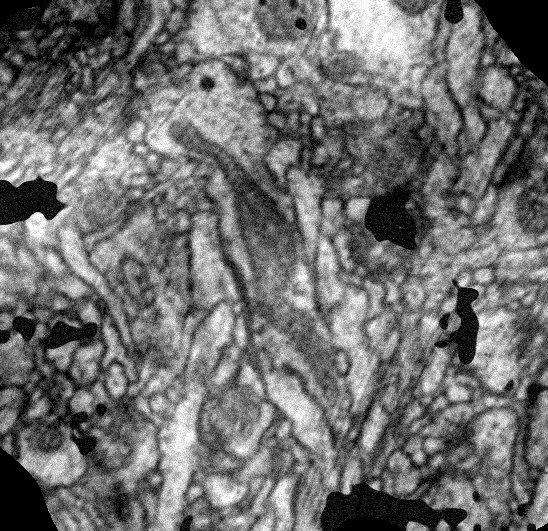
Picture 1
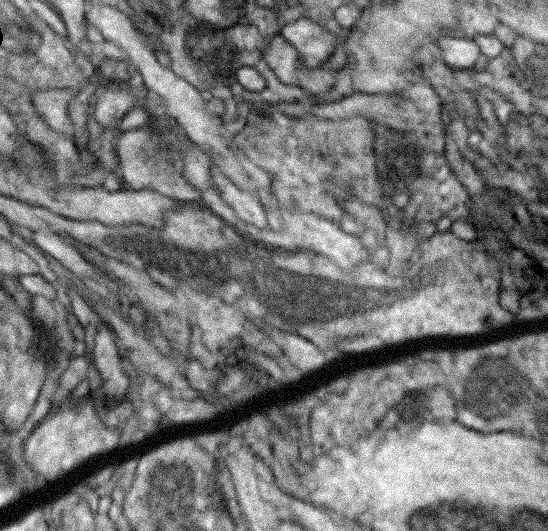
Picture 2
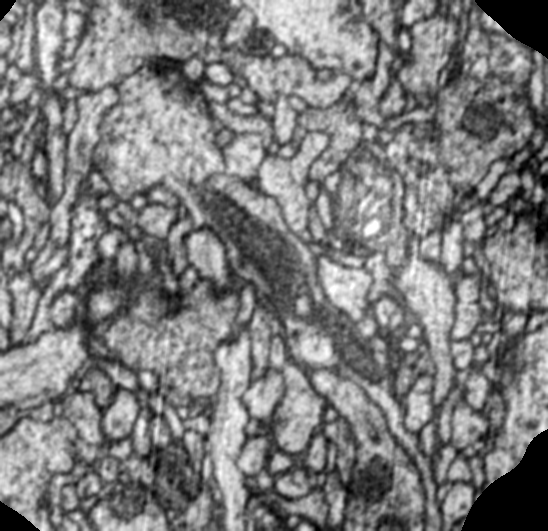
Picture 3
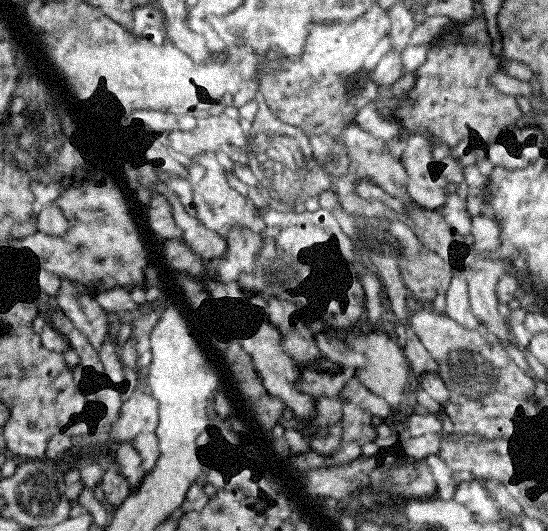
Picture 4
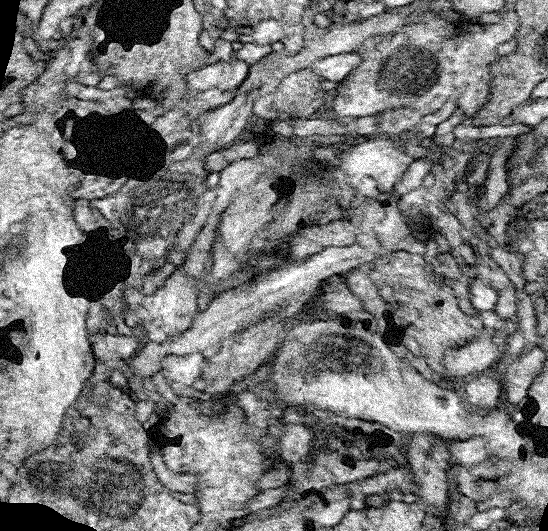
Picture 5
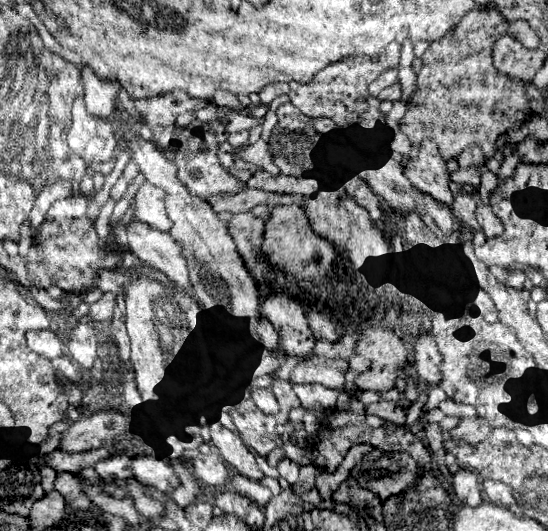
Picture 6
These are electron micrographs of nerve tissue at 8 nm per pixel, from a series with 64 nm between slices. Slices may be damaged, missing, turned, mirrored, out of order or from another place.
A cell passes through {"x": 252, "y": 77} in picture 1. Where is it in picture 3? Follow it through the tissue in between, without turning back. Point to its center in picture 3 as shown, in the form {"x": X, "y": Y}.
{"x": 193, "y": 71}

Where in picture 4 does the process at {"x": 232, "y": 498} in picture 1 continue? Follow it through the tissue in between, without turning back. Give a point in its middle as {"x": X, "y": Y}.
{"x": 421, "y": 425}

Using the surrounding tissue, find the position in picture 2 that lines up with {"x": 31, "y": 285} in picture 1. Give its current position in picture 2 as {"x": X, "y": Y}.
{"x": 371, "y": 45}

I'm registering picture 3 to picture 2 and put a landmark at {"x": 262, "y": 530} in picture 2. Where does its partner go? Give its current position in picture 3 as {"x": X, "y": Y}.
{"x": 440, "y": 36}

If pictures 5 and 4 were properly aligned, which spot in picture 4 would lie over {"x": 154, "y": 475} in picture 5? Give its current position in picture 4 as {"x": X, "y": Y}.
{"x": 51, "y": 181}

